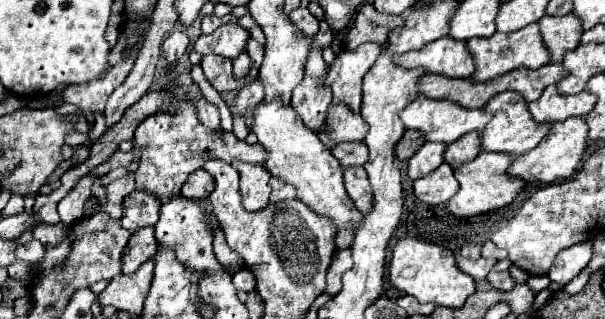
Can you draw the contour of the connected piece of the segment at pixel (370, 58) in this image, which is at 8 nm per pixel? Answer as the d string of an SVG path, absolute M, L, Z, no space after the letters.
M365 43L363 47L341 53L333 61L325 81L327 87L331 87L333 91L333 105L343 103L351 107L353 113L361 111L361 97L363 97L361 81L365 73L373 67L381 51L383 51L383 45Z

